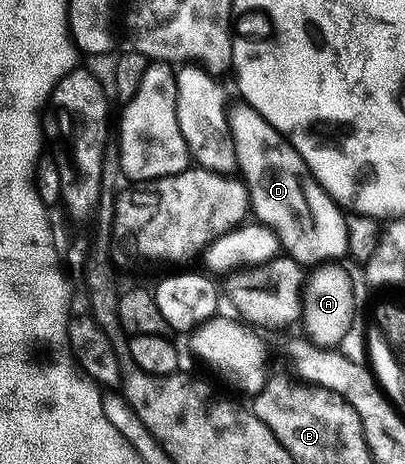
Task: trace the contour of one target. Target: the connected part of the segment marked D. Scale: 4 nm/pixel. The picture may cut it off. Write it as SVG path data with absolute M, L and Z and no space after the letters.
M231 103L228 108L230 133L236 146L237 171L250 195L253 219L266 228L271 228L276 234L281 251L300 265L316 266L321 262L341 261L341 256L345 257L349 253L347 217L343 209L320 186L318 179L308 170L304 158L300 158L298 151L290 145L290 141L274 129L251 104L237 103Z

